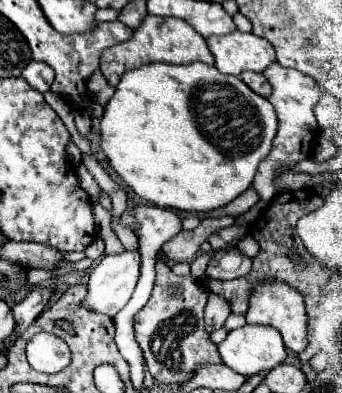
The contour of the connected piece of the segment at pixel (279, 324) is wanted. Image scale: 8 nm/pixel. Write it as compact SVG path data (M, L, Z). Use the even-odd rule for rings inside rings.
M265 282L255 288L247 310L247 324L269 324L277 328L283 336L285 346L293 352L303 352L307 348L307 312L303 296L283 282Z

